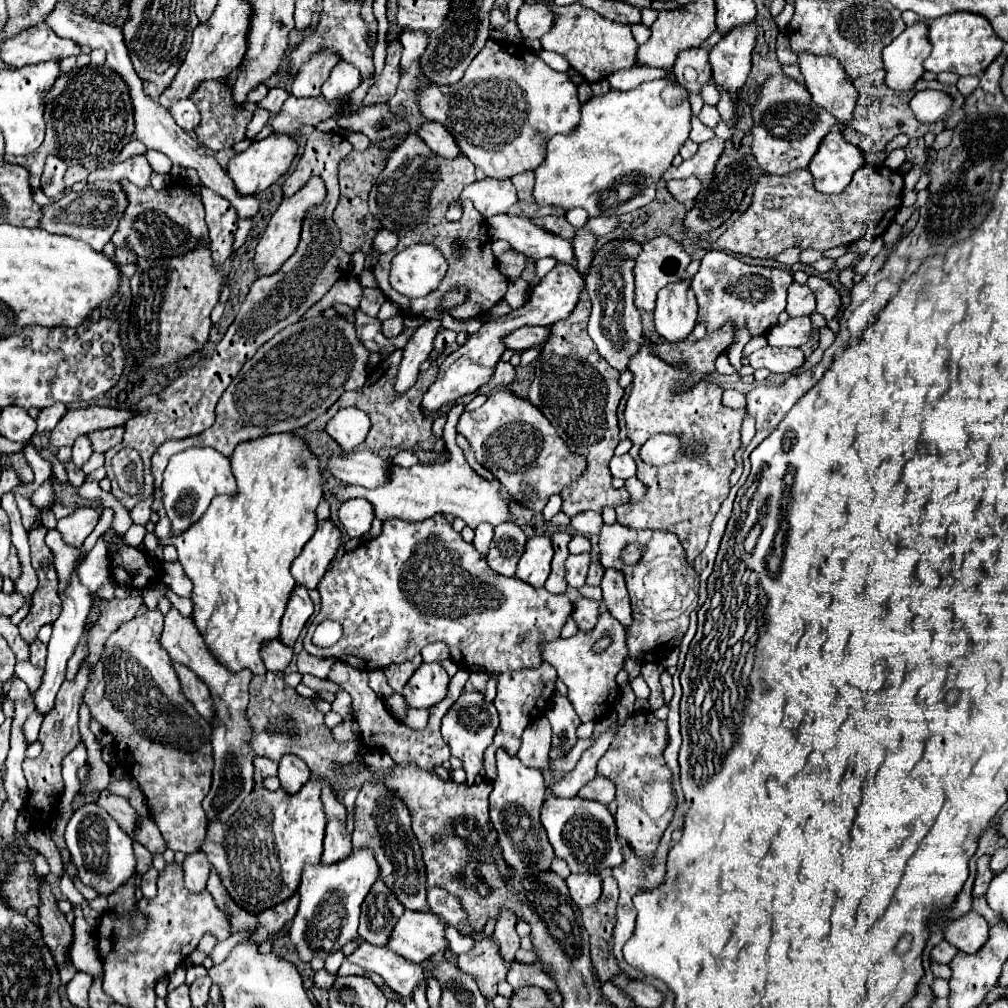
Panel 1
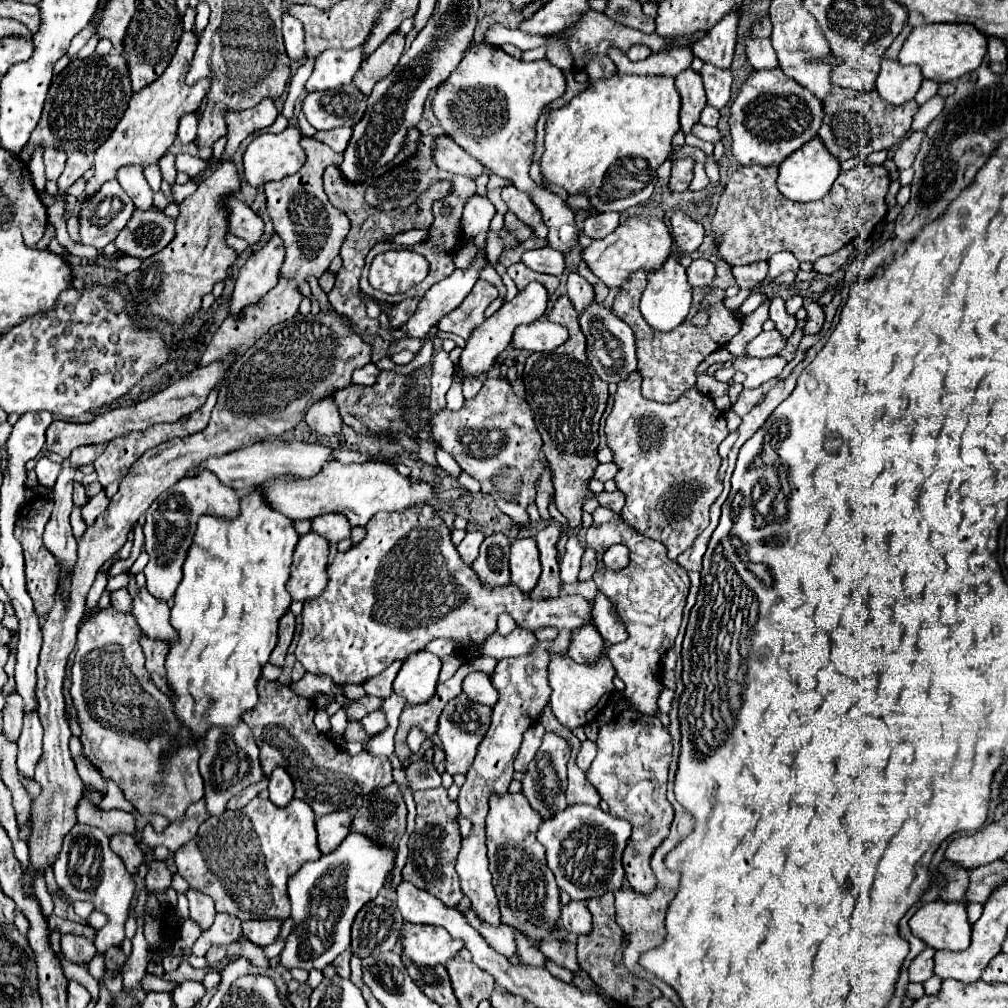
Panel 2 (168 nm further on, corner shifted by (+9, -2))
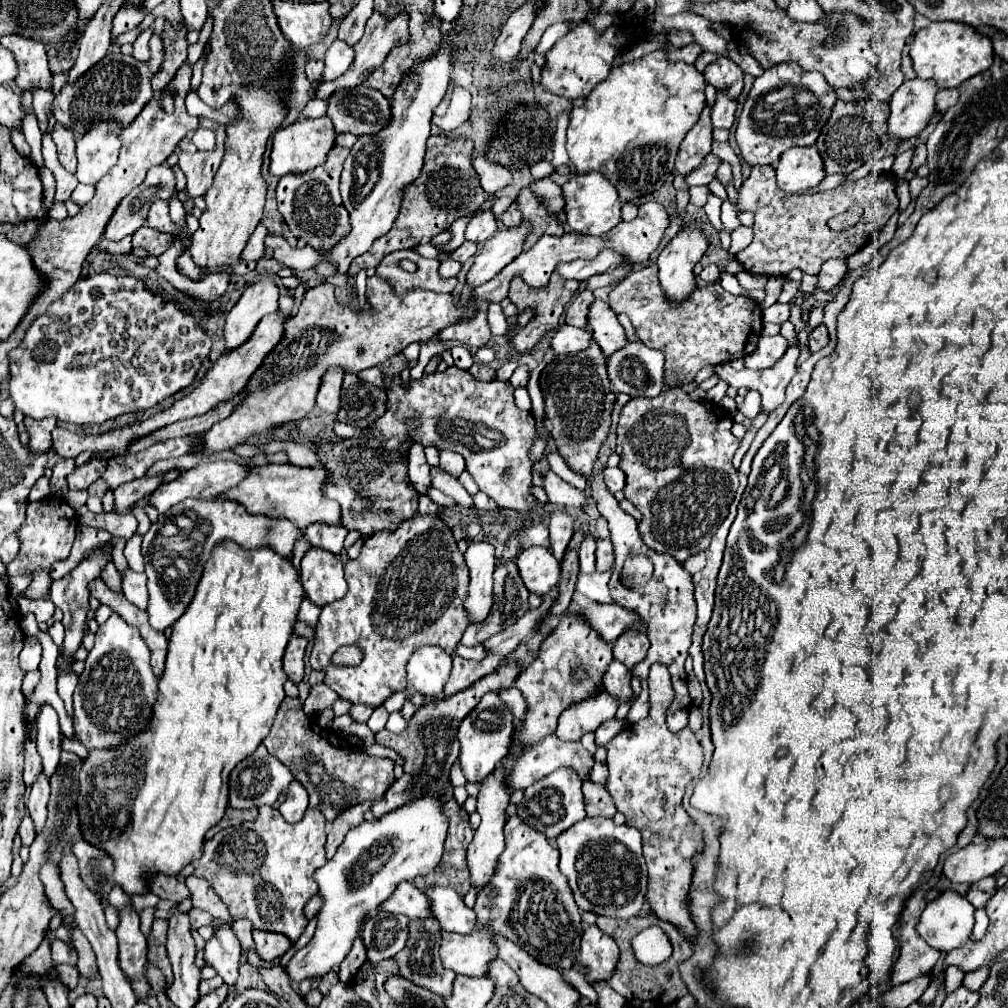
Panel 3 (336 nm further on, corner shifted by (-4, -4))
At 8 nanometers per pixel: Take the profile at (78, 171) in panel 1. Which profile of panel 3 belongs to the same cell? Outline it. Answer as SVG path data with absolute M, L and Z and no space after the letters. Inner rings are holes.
M100 122L76 142L78 182L96 184L116 164L120 152L118 130L120 124L116 122Z

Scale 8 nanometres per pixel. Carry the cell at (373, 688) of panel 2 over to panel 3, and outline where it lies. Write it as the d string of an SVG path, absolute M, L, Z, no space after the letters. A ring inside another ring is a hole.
M398 690L398 692L394 692L382 706L384 706L388 712L400 712L404 700L406 700L406 692L404 692L404 690Z

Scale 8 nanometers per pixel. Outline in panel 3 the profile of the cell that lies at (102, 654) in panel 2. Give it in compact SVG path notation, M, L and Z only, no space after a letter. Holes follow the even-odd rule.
M112 612L112 616L98 626L96 644L86 658L84 672L80 674L80 682L74 690L74 728L78 740L90 750L110 750L134 740L140 732L144 732L144 728L148 728L148 722L152 722L152 710L158 694L158 678L152 672L146 642L140 638L134 626L126 624L120 614Z

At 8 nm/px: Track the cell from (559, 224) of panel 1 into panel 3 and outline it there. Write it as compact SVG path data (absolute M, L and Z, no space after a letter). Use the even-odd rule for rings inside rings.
M512 204L512 206L508 208L508 212L504 212L504 216L502 216L500 220L506 224L506 228L516 228L516 226L520 226L520 222L522 222L522 214L520 214L520 210Z

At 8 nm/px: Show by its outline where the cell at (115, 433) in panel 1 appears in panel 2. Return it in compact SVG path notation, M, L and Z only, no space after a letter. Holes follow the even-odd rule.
M99 444L99 446L81 446L81 448L75 448L75 452L69 456L69 460L71 460L71 464L75 464L75 468L79 468L79 466L95 462L95 458L103 450L105 450L105 444Z

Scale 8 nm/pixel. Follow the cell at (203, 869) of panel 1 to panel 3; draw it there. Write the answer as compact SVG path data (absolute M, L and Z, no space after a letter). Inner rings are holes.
M212 918L210 926L214 928L214 936L206 942L204 960L224 978L224 984L232 986L238 978L238 964L242 956L240 942L226 920Z

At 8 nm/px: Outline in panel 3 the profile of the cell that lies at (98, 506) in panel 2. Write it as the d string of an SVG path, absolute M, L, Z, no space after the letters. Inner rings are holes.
M142 476L138 480L132 480L128 484L122 484L114 490L114 510L126 512L130 510L138 500L152 494L162 484L162 476Z

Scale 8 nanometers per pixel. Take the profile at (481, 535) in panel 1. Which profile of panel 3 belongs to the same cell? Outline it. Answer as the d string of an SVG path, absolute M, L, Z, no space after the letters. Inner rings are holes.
M470 542L464 558L470 570L466 608L472 622L482 622L492 608L492 574L496 566L494 546L490 542Z

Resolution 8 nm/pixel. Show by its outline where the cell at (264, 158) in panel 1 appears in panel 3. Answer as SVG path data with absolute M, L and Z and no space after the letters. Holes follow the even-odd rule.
M328 118L316 120L296 120L294 124L280 128L272 138L272 154L270 154L270 174L272 176L286 176L286 174L304 174L326 160L328 150L334 146L336 132L332 130L332 122Z

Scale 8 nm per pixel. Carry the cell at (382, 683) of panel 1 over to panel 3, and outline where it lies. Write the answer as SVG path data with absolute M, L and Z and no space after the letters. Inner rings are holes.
M354 704L352 705L352 708L350 708L352 718L354 718L354 720L358 720L358 722L366 722L373 712L374 708L364 704Z

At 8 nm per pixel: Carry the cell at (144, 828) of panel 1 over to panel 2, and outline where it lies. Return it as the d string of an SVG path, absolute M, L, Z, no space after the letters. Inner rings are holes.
M149 862L149 874L145 878L151 894L165 892L171 886L171 872L163 862Z

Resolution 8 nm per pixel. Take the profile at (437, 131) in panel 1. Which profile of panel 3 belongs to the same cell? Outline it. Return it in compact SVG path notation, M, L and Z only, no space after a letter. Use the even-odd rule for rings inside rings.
M478 154L478 156L472 158L472 166L474 166L476 174L480 176L480 184L486 190L486 194L502 190L512 180L512 174L504 166L500 166L498 162L490 162L482 154Z

